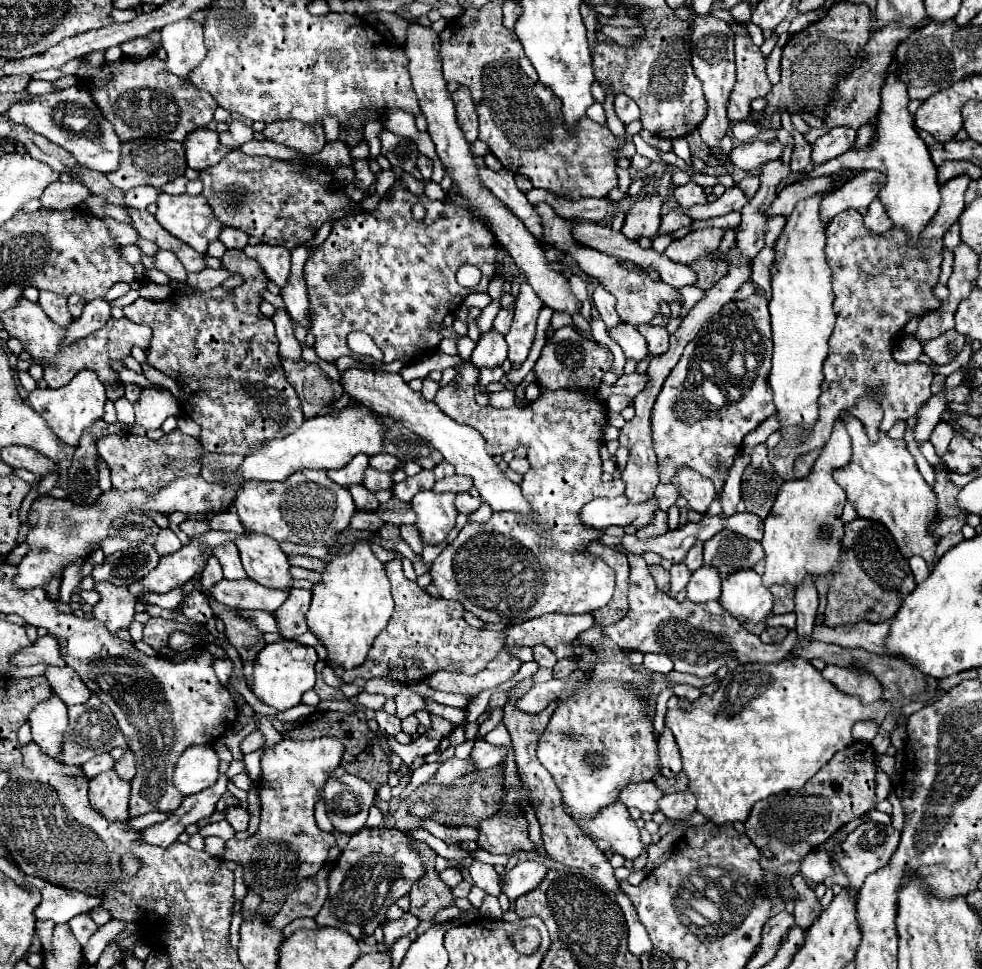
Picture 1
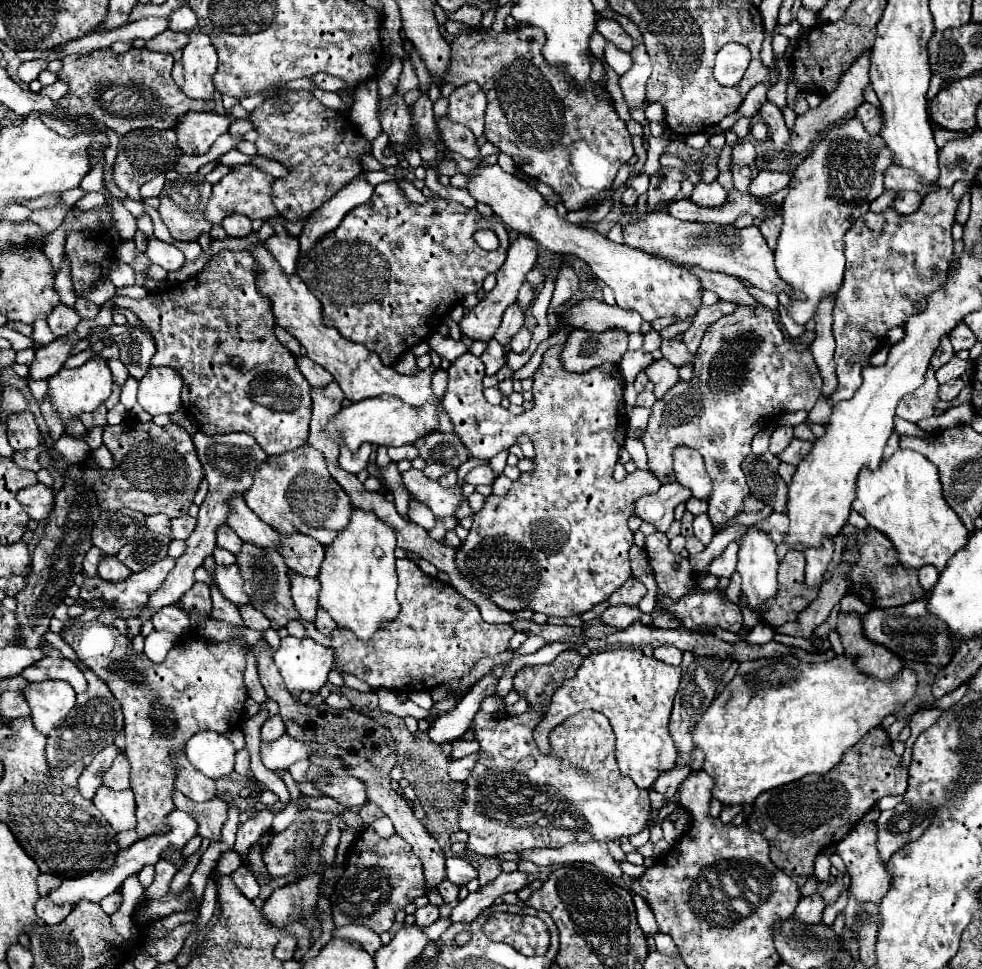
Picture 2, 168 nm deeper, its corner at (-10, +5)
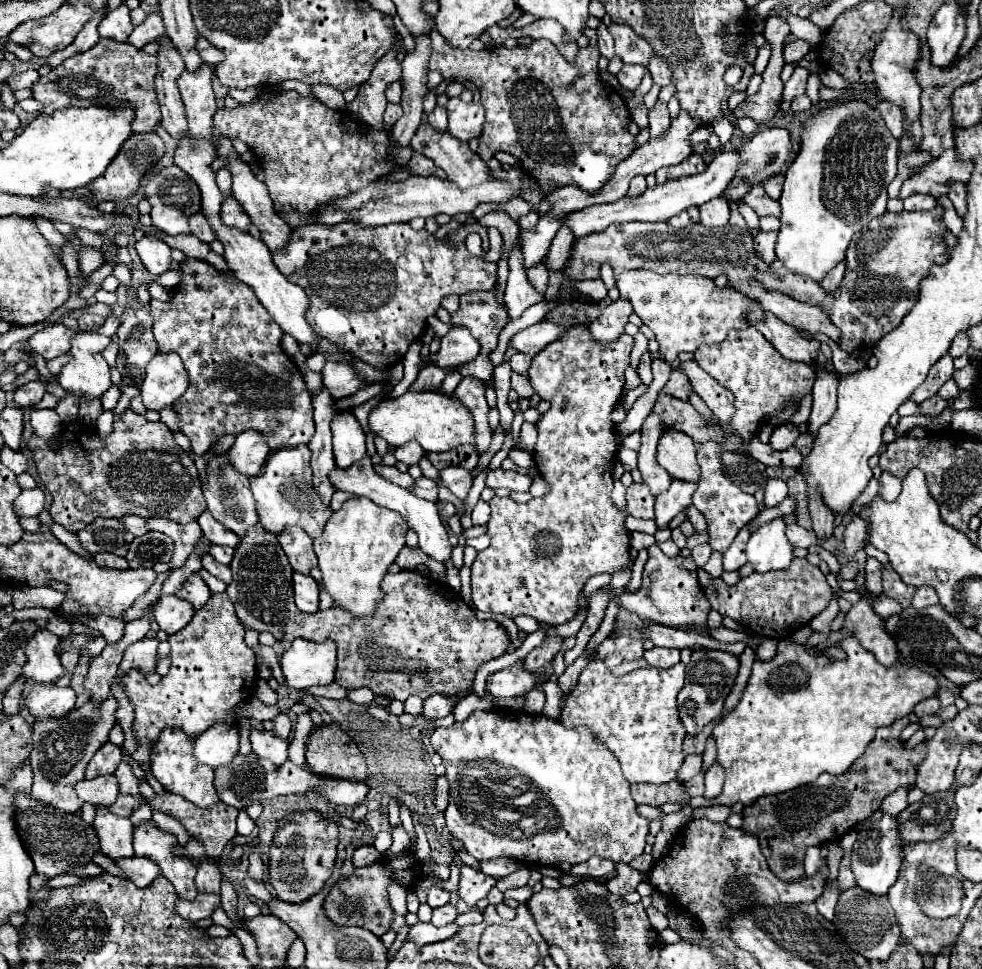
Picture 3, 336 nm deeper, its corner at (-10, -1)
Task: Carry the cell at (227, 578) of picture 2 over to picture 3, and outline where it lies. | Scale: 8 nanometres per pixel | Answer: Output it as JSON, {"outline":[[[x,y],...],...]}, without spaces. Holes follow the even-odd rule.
{"outline":[[[206,552],[206,556],[202,556],[202,566],[204,566],[212,576],[216,576],[216,578],[224,580],[226,584],[230,584],[230,580],[232,580],[230,568],[224,566],[224,564],[220,564],[220,562],[216,562],[208,552]]]}

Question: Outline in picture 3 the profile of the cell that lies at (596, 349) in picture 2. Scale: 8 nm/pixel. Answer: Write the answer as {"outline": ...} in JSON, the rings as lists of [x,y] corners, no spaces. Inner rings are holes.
{"outline":[[[618,298],[616,302],[610,302],[602,314],[590,324],[590,332],[596,340],[602,340],[604,344],[614,342],[622,332],[624,324],[628,322],[628,316],[632,314],[630,300]]]}

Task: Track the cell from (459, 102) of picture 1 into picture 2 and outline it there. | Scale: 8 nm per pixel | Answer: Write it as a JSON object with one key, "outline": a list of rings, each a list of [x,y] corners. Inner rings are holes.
{"outline":[[[476,82],[458,86],[452,94],[450,94],[450,110],[448,110],[448,118],[464,124],[466,128],[470,128],[474,132],[474,136],[482,136],[484,134],[484,110],[486,110],[486,96],[480,90],[480,86]]]}

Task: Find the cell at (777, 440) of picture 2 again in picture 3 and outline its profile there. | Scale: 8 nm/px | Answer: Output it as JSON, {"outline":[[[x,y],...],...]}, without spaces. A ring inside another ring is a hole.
{"outline":[[[788,422],[788,424],[782,424],[778,428],[774,428],[772,432],[772,438],[770,438],[770,446],[774,450],[786,450],[794,444],[794,440],[800,436],[800,430],[796,424]]]}

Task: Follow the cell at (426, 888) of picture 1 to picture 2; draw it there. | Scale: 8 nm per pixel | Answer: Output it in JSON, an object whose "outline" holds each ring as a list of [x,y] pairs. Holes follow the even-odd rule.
{"outline":[[[262,638],[252,646],[252,652],[258,660],[258,676],[260,682],[266,690],[266,696],[278,702],[280,706],[280,716],[286,724],[286,732],[298,740],[314,740],[326,748],[324,754],[312,758],[312,764],[318,764],[326,770],[330,770],[332,776],[356,776],[366,784],[366,794],[368,800],[378,804],[382,812],[394,822],[396,834],[400,834],[410,846],[412,852],[422,860],[424,864],[424,878],[426,878],[426,888],[436,890],[438,884],[446,878],[446,856],[440,848],[440,844],[424,830],[422,822],[414,816],[414,810],[406,804],[404,798],[400,798],[390,784],[390,770],[396,764],[396,744],[388,728],[384,728],[378,720],[358,714],[356,710],[334,710],[328,708],[326,704],[308,708],[308,706],[296,706],[294,698],[286,690],[282,676],[278,674],[278,668],[272,660],[272,648],[270,644]]]}

